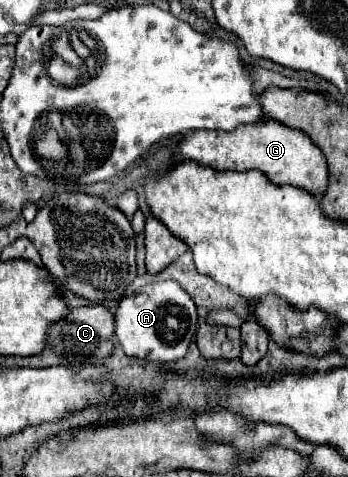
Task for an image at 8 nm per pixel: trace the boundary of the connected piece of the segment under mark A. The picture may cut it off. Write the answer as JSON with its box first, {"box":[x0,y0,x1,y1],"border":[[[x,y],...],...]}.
{"box":[115,282,197,362],"border":[[[153,282],[119,302],[115,310],[115,336],[127,356],[173,362],[185,356],[189,342],[197,330],[197,322],[197,306],[177,282]]]}

